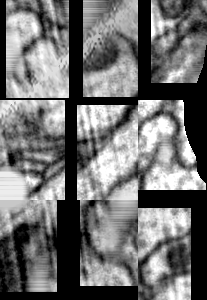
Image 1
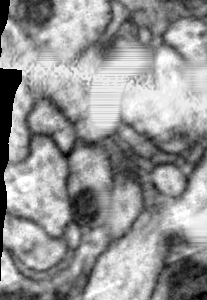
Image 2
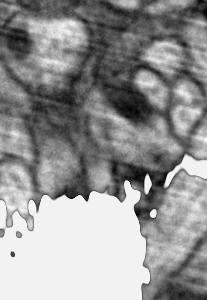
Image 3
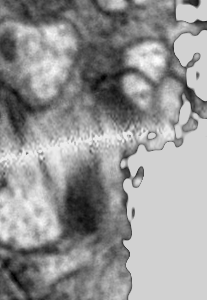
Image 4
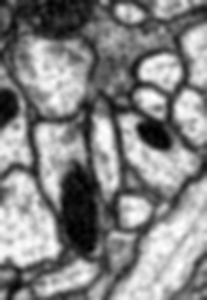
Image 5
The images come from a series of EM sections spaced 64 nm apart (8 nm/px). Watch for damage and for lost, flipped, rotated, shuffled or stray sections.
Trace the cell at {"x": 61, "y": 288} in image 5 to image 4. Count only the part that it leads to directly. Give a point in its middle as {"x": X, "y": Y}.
{"x": 45, "y": 268}

